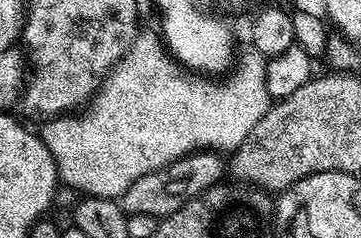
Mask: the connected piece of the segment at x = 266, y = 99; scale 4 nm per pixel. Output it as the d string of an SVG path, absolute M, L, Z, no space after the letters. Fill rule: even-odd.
M146 31L139 32L138 36L134 38L133 43L130 44L130 48L127 49L126 54L123 55L118 61L118 64L106 74L102 82L102 88L94 94L92 100L81 112L77 115L59 115L47 120L45 122L46 126L40 129L42 142L48 147L48 151L52 155L52 159L58 168L61 184L70 185L71 188L77 190L79 194L88 197L118 199L121 198L124 191L128 191L128 187L132 187L132 183L136 183L136 179L140 179L140 175L148 175L157 169L164 169L166 166L171 165L173 161L179 161L182 157L189 157L191 153L234 149L241 141L243 144L243 142L249 138L256 127L256 123L260 123L260 119L266 115L271 107L272 98L268 95L268 87L266 86L267 58L263 57L261 53L249 51L250 53L244 54L242 58L239 56L233 68L222 77L224 78L223 81L209 81L209 76L199 75L197 72L187 71L183 68L168 52L163 38L159 36L157 32L154 33L146 33Z

